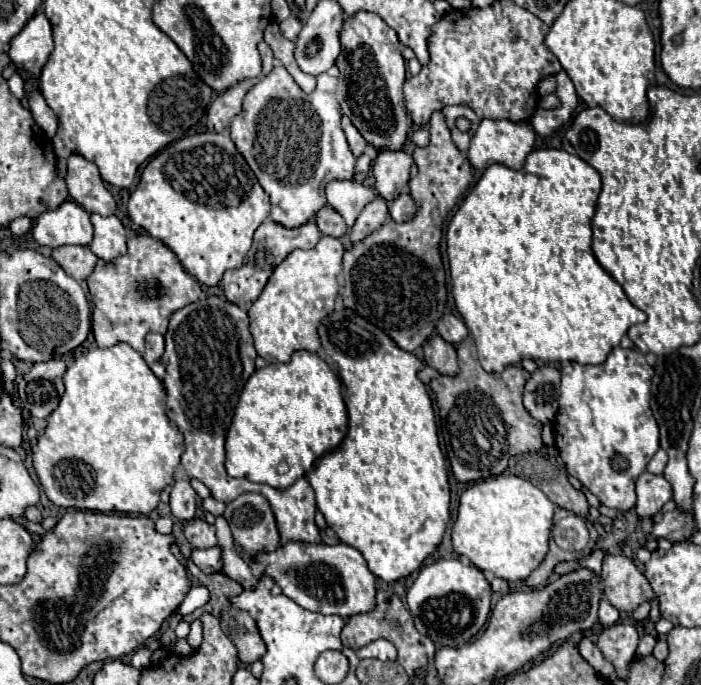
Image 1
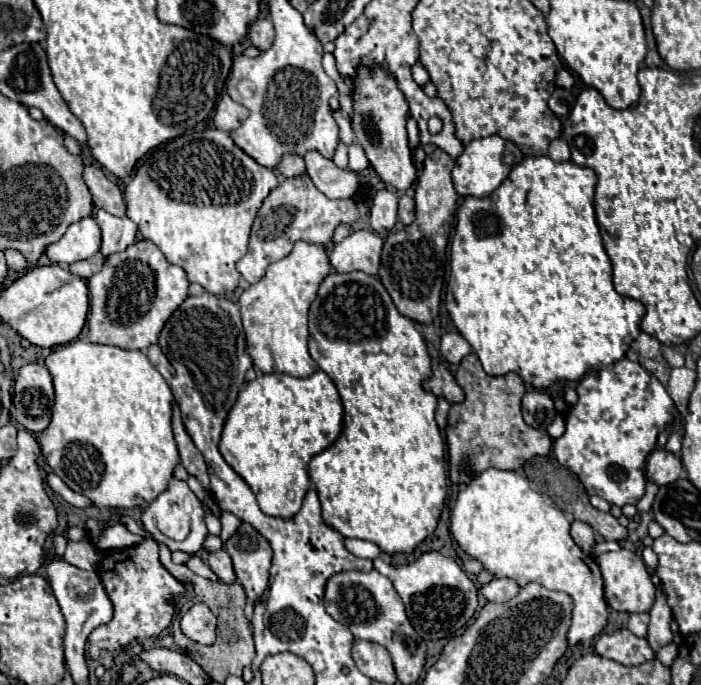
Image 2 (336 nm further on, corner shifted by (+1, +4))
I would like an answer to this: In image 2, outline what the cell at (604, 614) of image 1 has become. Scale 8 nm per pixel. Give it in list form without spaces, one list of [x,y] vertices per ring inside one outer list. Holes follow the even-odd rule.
[[[489,468],[477,478],[473,478],[457,496],[455,508],[451,512],[451,534],[457,544],[471,556],[483,562],[483,566],[493,572],[497,578],[507,576],[519,584],[537,582],[551,590],[563,590],[573,600],[573,624],[567,634],[571,646],[579,642],[589,642],[607,626],[609,608],[603,596],[603,582],[595,582],[593,570],[585,562],[585,554],[569,536],[569,518],[553,504],[549,504],[539,492],[535,492],[525,475],[516,471],[495,470]]]

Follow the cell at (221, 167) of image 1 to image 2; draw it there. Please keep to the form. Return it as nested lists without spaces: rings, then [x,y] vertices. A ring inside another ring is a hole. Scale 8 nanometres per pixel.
[[[207,128],[203,132],[183,134],[163,146],[139,166],[135,178],[125,188],[127,216],[139,226],[139,232],[155,242],[171,264],[185,268],[189,282],[199,282],[209,294],[221,296],[237,288],[241,274],[235,264],[247,254],[251,224],[273,188],[277,188],[277,174],[259,166],[241,148],[237,148],[229,132]]]

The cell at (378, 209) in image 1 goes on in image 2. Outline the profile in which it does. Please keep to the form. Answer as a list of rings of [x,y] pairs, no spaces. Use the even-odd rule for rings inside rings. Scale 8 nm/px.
[[[357,230],[333,248],[333,252],[329,254],[329,262],[337,272],[361,270],[365,274],[377,276],[381,248],[383,240],[377,232]]]

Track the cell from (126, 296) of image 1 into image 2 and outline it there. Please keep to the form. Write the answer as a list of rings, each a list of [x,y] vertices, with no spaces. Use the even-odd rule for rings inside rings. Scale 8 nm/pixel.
[[[139,240],[123,252],[107,256],[101,272],[87,280],[89,286],[89,340],[111,344],[125,350],[145,350],[157,342],[157,336],[169,316],[189,296],[189,280],[181,266],[169,264],[163,252],[151,240]]]

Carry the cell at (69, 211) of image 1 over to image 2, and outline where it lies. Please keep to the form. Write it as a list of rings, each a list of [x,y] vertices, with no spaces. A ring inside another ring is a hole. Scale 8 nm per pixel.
[[[93,216],[81,218],[71,224],[59,242],[47,246],[45,254],[55,264],[73,264],[77,260],[91,258],[101,244],[101,230]]]

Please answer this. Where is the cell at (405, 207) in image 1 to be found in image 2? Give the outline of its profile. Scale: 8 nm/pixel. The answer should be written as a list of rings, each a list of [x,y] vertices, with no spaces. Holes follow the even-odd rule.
[[[403,194],[403,196],[399,198],[399,220],[401,220],[405,226],[415,220],[415,202],[413,202],[413,198],[407,196],[407,194]]]

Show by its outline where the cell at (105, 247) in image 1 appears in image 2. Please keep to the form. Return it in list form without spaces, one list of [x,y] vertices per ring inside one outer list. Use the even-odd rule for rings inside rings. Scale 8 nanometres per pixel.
[[[97,210],[95,220],[103,232],[103,240],[101,240],[101,254],[103,256],[121,252],[123,248],[127,248],[129,244],[135,242],[137,224],[133,220],[129,220],[127,216],[117,218],[105,210]]]

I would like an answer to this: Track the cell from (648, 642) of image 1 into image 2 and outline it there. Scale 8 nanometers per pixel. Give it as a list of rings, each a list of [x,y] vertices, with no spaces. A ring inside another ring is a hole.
[[[661,590],[657,592],[657,600],[655,600],[649,616],[647,642],[657,652],[661,646],[665,646],[665,644],[669,644],[673,640],[673,632],[669,628],[669,624],[673,620],[673,615],[671,608],[667,608],[667,602],[665,602],[665,596],[663,596]]]

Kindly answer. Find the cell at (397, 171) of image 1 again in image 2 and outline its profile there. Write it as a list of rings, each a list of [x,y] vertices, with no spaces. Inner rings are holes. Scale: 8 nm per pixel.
[[[383,188],[375,194],[371,206],[371,226],[375,232],[389,232],[397,222],[397,192]]]

